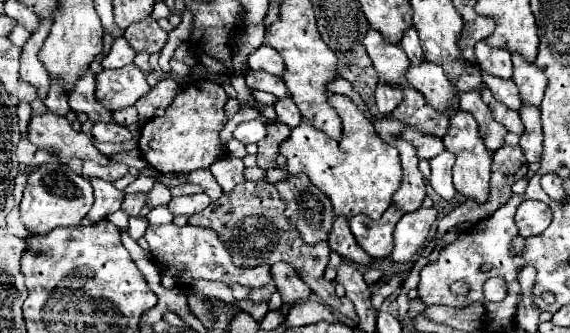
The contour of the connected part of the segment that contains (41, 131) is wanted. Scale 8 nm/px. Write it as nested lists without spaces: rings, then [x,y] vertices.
[[[51,111],[43,115],[31,115],[29,141],[37,147],[53,149],[63,163],[69,163],[73,157],[91,159],[101,165],[107,163],[107,157],[95,149],[89,135],[75,131],[69,125],[67,117],[51,113]]]

